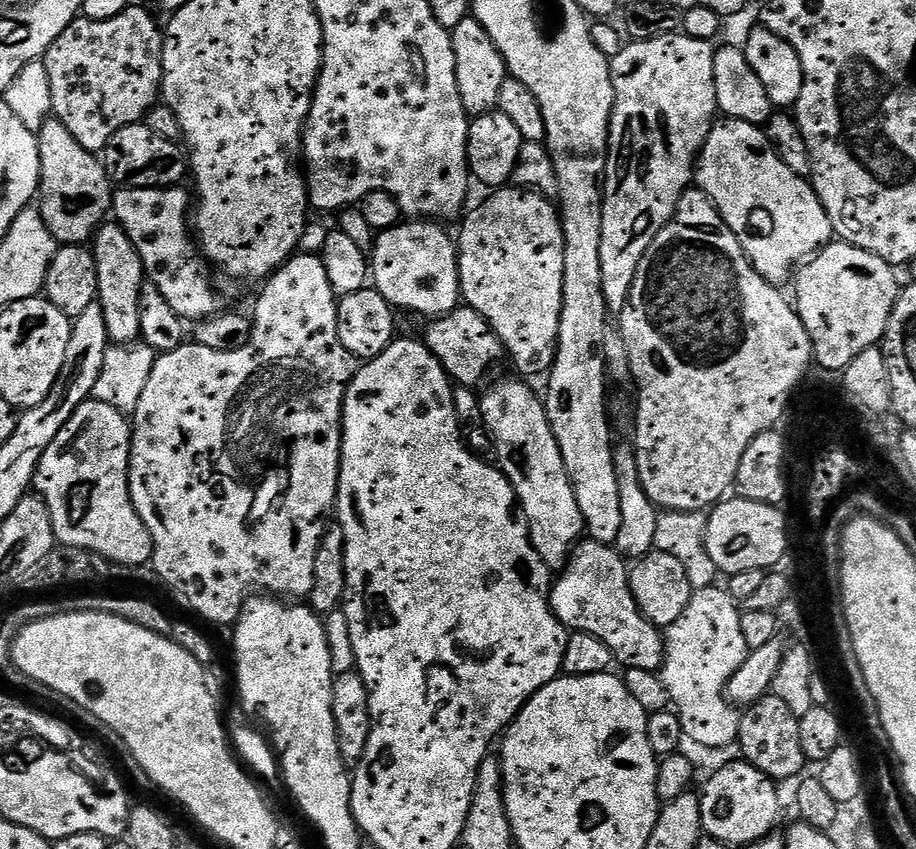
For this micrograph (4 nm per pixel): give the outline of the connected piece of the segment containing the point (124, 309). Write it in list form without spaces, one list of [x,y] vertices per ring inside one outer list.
[[[108,222],[101,227],[94,237],[90,251],[96,259],[98,274],[98,302],[102,306],[102,314],[106,314],[106,330],[112,344],[134,344],[140,340],[142,314],[140,313],[140,295],[146,283],[142,258],[138,250],[134,250],[134,242],[115,222]]]

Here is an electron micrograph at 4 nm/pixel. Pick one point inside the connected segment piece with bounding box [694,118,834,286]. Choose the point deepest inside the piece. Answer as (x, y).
(780, 223)

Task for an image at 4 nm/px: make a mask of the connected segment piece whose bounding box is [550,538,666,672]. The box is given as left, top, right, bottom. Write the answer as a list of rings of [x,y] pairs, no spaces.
[[[581,539],[568,557],[568,566],[550,588],[552,613],[572,632],[594,634],[610,646],[612,659],[621,669],[659,672],[666,663],[666,645],[661,629],[642,615],[634,602],[625,557],[611,544]]]

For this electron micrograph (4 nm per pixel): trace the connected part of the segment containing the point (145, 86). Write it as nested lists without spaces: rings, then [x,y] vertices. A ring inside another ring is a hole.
[[[130,6],[120,14],[118,18],[110,20],[89,20],[87,18],[77,18],[67,30],[58,37],[53,44],[48,47],[48,53],[43,56],[46,66],[46,74],[50,74],[50,90],[52,98],[52,116],[60,120],[74,138],[78,138],[81,146],[86,146],[86,150],[97,154],[103,153],[105,146],[122,130],[127,124],[139,124],[147,117],[151,108],[155,108],[162,96],[162,85],[164,83],[164,41],[165,33],[162,31],[162,24],[159,24],[150,13],[144,8]]]

